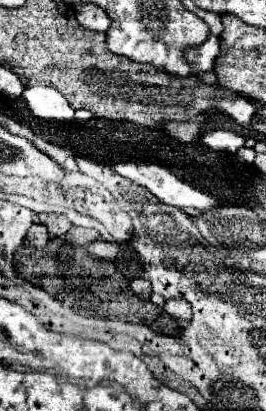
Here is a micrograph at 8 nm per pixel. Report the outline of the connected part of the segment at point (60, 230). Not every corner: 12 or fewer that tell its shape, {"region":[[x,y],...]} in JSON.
{"region":[[40,213],[40,223],[50,237],[60,237],[70,229],[64,215]]}

